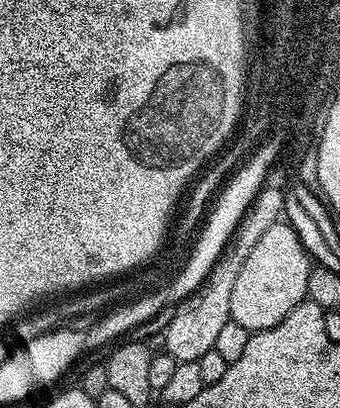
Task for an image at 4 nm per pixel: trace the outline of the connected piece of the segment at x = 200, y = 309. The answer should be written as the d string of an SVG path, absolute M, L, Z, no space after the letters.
M265 186L259 188L254 201L234 229L234 235L218 255L218 261L210 267L210 273L202 279L202 285L195 288L175 307L178 309L171 314L170 321L166 324L166 344L164 344L165 352L172 358L176 358L179 362L198 361L204 354L208 354L208 350L216 346L216 337L219 336L220 329L231 319L232 290L236 287L236 278L244 266L244 258L252 254L256 242L260 242L263 234L273 224L283 219L285 196L285 191L282 192L279 188L265 188Z

